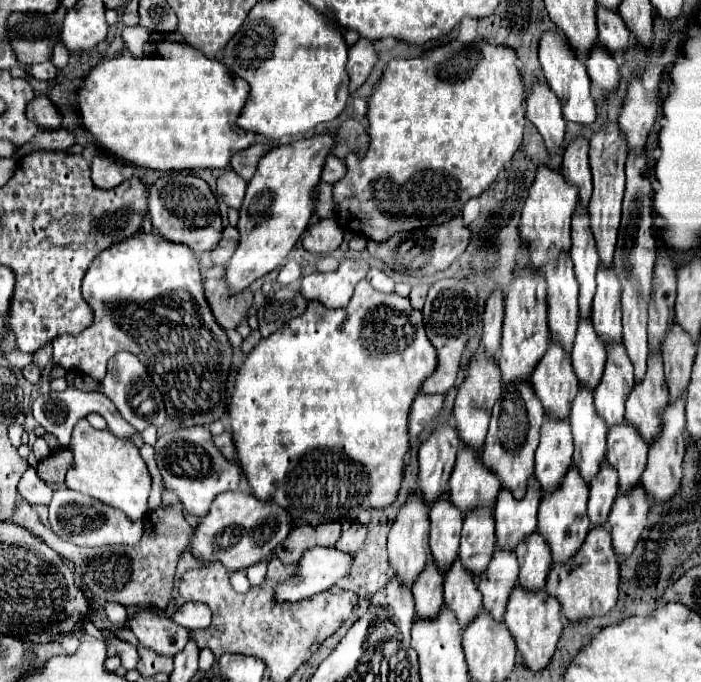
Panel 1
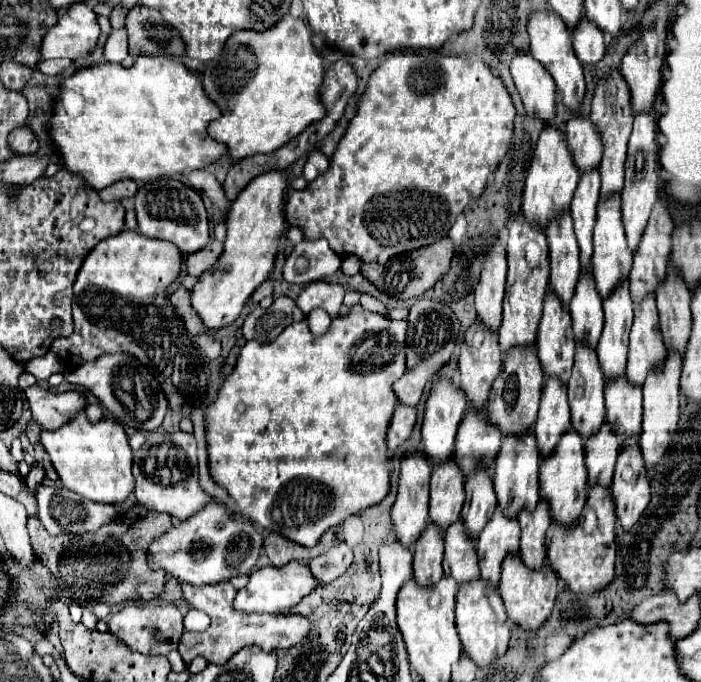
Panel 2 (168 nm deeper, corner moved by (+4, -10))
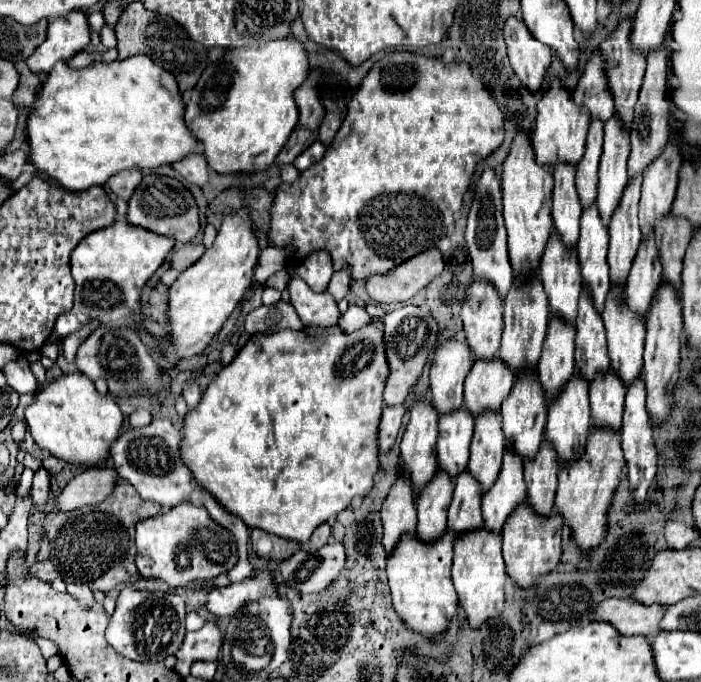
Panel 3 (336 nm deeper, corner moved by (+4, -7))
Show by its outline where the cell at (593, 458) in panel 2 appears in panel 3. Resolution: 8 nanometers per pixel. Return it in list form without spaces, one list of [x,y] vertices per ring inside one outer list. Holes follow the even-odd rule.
[[[611,368],[601,376],[601,380],[597,380],[597,384],[593,384],[593,388],[589,388],[595,426],[607,426],[611,430],[621,428],[625,392],[627,388],[621,386],[621,380],[617,380],[617,374]]]

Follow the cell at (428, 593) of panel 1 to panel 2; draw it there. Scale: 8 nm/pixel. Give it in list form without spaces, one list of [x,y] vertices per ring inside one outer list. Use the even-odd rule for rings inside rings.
[[[429,523],[423,535],[417,539],[413,547],[413,579],[421,587],[437,585],[443,577],[441,561],[443,561],[443,535],[441,531]]]

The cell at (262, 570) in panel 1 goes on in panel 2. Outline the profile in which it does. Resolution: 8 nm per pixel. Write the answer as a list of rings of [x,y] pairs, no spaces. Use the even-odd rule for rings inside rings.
[[[289,561],[281,569],[273,566],[261,567],[261,569],[253,571],[253,575],[249,575],[247,587],[237,591],[233,607],[237,611],[245,611],[245,613],[277,613],[281,609],[287,611],[287,609],[295,607],[303,597],[311,595],[315,591],[315,587],[319,587],[319,581],[309,571],[309,567],[299,561]]]

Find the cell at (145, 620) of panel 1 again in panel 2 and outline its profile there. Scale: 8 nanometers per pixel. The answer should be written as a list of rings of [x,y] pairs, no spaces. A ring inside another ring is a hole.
[[[127,605],[111,615],[109,629],[137,653],[167,655],[183,635],[183,613],[175,605]]]

